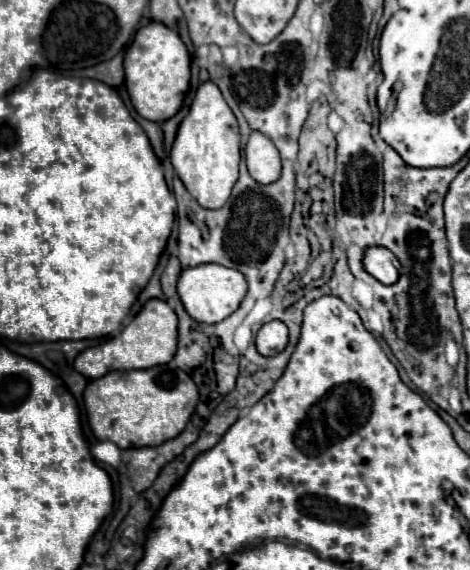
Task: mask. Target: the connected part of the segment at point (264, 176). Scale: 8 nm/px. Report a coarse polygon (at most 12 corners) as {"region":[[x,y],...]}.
{"region":[[252,131],[248,171],[268,185],[280,177],[280,153],[264,133]]}

